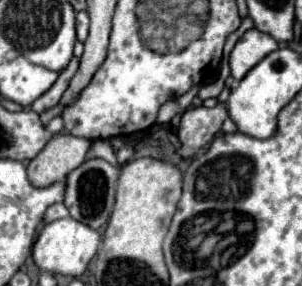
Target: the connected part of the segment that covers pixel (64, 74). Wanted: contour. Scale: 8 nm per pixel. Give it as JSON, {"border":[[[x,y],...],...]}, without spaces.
{"border":[[[73,57],[71,63],[69,63],[61,73],[59,73],[59,79],[53,83],[53,87],[51,87],[49,91],[45,91],[39,99],[35,99],[35,101],[31,103],[31,109],[33,109],[35,113],[41,115],[43,111],[55,107],[55,105],[61,101],[65,89],[69,87],[69,81],[71,81],[71,77],[77,73],[77,69],[79,69],[79,59]]]}

